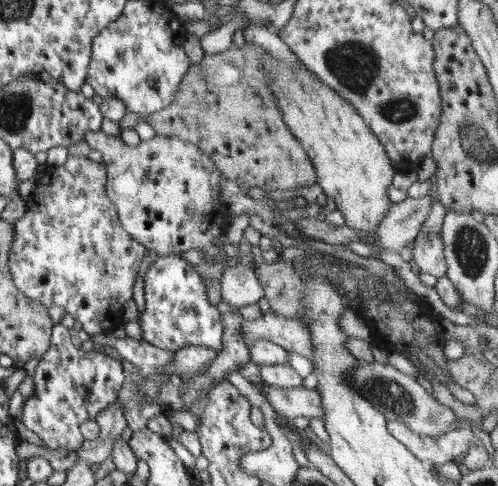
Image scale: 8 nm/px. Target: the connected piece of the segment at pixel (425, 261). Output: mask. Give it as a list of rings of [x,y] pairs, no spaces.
[[[419,233],[412,242],[412,259],[420,267],[420,273],[432,274],[437,279],[446,276],[448,265],[444,257],[444,243],[439,233]]]

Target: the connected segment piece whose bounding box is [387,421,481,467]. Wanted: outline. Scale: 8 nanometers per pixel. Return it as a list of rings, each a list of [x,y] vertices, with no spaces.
[[[388,421],[387,429],[396,440],[405,444],[418,460],[427,465],[436,464],[437,467],[454,461],[456,456],[468,452],[470,444],[481,442],[470,428],[452,429],[438,437],[414,432],[400,421]]]

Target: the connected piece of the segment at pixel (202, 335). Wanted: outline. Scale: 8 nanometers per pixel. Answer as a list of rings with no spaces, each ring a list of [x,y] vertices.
[[[181,252],[159,255],[148,267],[143,280],[145,310],[138,323],[145,342],[167,351],[186,346],[202,346],[218,353],[222,351],[222,313],[217,306],[210,304],[204,278],[194,270],[194,265],[182,258]]]

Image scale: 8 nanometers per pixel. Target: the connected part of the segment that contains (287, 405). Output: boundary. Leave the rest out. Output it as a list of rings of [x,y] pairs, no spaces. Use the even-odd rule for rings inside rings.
[[[262,380],[260,392],[274,407],[274,410],[286,418],[306,416],[311,419],[324,416],[322,397],[316,389],[308,389],[303,385],[298,388],[278,388]]]

